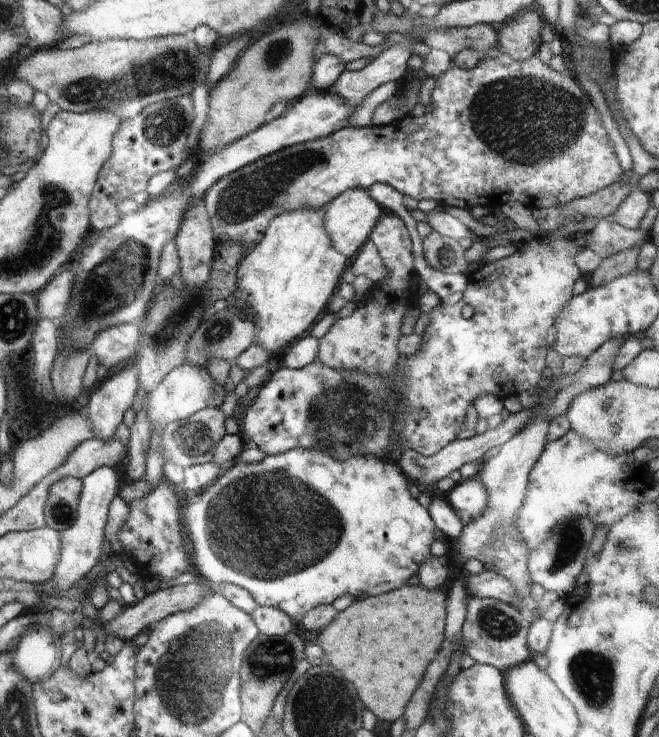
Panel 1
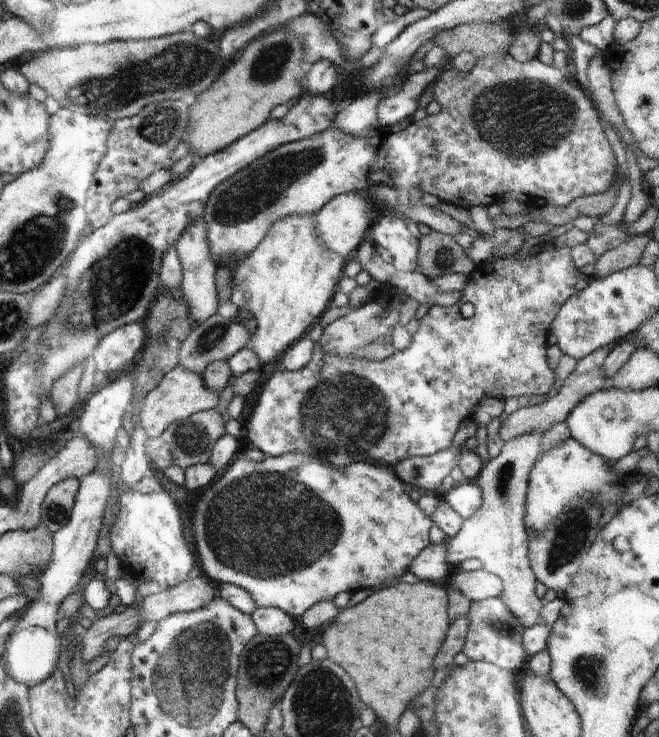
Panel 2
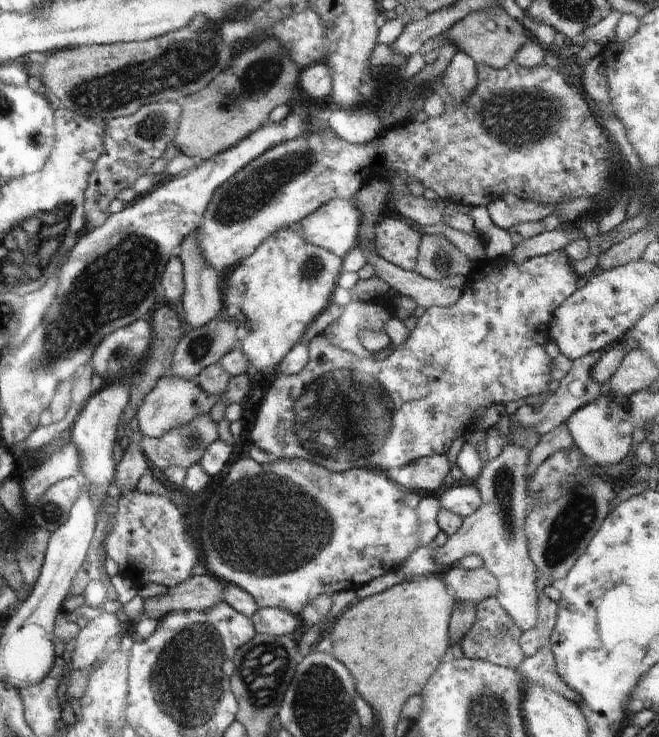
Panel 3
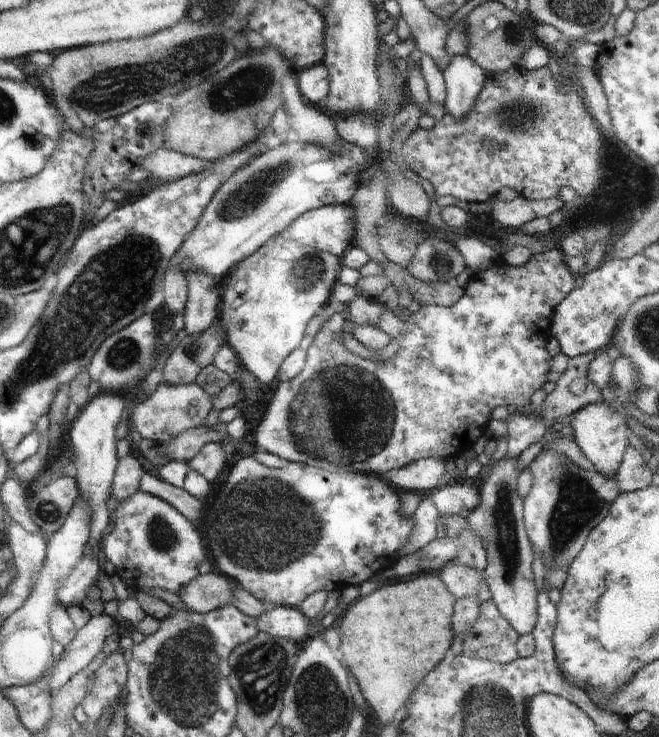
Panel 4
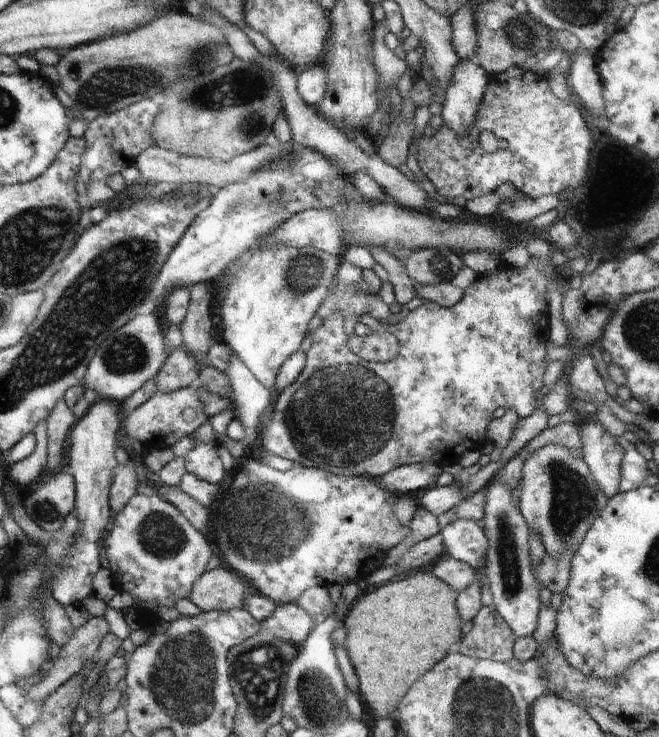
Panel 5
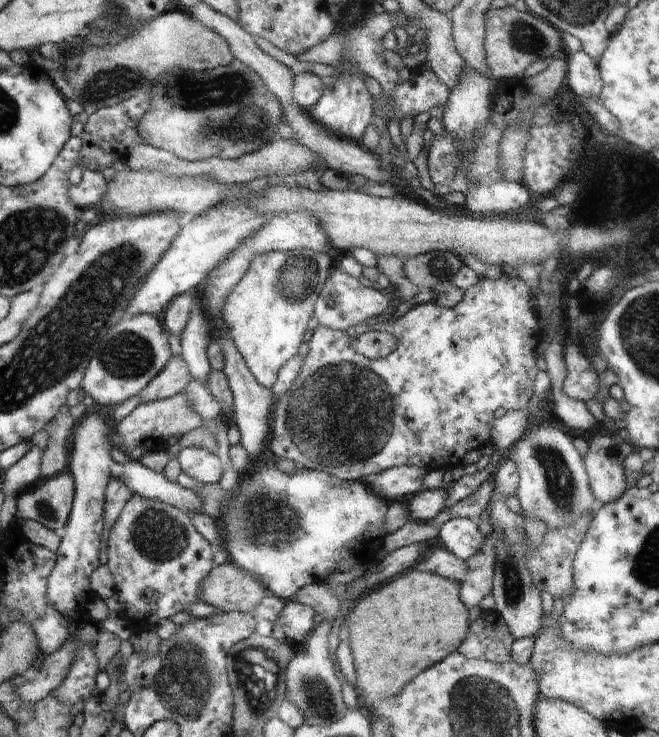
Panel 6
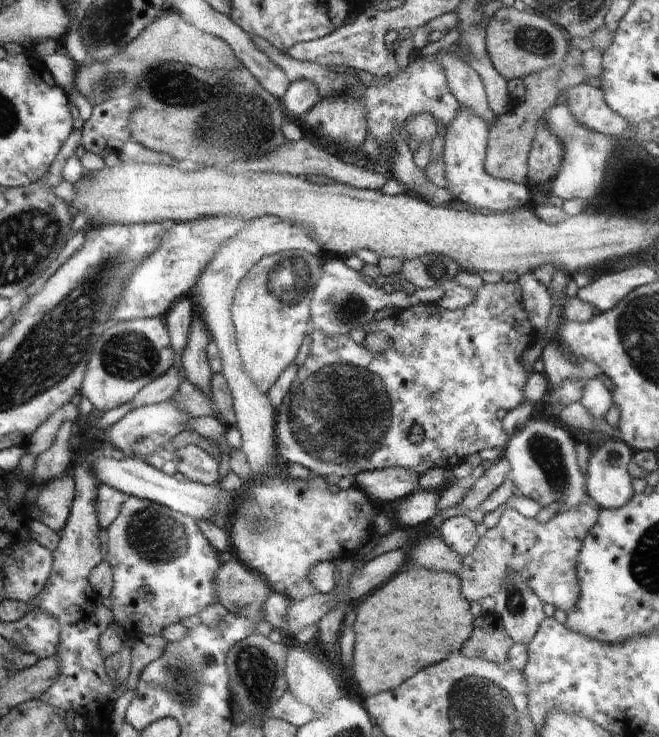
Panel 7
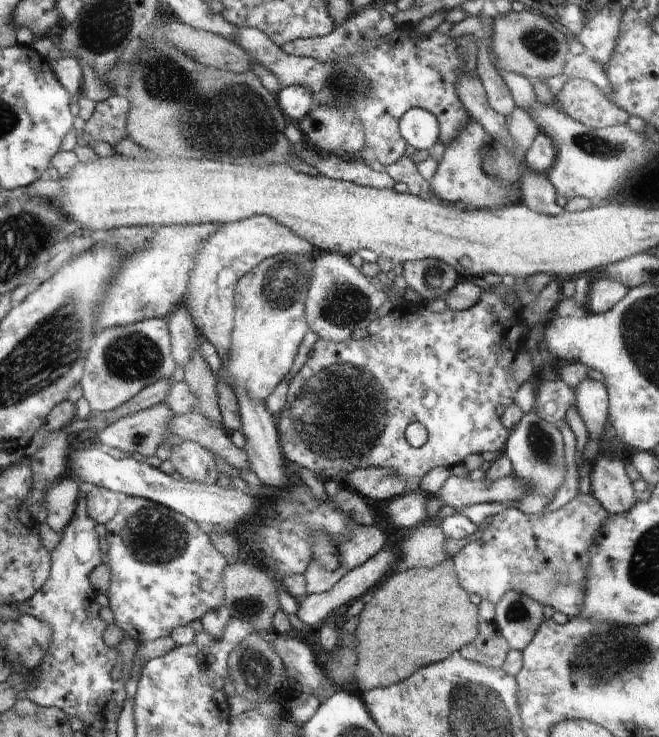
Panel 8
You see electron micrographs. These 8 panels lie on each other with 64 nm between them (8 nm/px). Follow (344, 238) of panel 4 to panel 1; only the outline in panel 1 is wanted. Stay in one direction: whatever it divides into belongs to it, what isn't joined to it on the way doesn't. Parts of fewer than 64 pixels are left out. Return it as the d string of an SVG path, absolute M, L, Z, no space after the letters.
M360 188L348 189L324 206L326 234L330 236L334 248L346 256L349 261L359 252L362 245L369 238L369 232L372 232L380 218L381 208L382 206L372 199L367 190Z

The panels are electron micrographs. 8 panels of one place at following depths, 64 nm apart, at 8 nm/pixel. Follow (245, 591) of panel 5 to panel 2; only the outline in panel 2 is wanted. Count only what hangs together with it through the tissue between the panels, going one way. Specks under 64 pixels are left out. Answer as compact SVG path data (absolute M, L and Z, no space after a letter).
M204 574L192 581L184 580L176 586L164 587L163 589L159 593L144 598L141 605L122 607L119 611L94 621L90 628L84 630L84 633L79 637L79 641L82 644L84 662L90 663L96 656L105 653L106 640L108 638L112 637L115 640L119 640L125 636L131 637L138 630L141 622L158 622L166 615L172 613L195 611L200 607L204 607L212 598L219 594L218 585Z

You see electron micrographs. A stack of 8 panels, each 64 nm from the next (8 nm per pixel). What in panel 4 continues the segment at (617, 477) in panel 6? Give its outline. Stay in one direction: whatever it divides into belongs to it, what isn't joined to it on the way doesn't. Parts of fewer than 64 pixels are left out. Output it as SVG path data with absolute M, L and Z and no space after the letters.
M606 402L602 404L588 405L573 415L570 422L574 436L572 438L584 453L584 456L592 464L596 471L606 478L615 476L617 468L622 462L626 444L629 443L628 434L626 434L627 424L624 422L624 416L610 411Z

